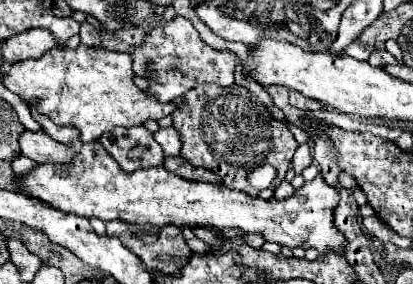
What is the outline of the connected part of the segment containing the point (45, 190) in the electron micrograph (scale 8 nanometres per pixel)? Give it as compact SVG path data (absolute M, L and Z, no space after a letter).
M30 108L32 117L41 125L42 130L58 142L64 142L68 146L72 146L76 150L76 158L74 162L70 162L68 166L56 166L56 164L40 164L38 168L34 168L32 172L28 172L26 176L20 178L20 182L24 182L24 188L30 196L40 198L42 202L62 210L62 212L70 212L70 214L80 214L84 218L100 218L100 220L122 220L126 224L140 224L144 228L150 228L150 236L154 236L154 240L158 238L158 230L166 224L176 224L176 226L184 226L184 228L214 228L214 230L226 230L226 228L238 228L242 232L250 232L250 234L258 234L262 236L266 242L276 242L280 246L288 246L288 248L314 248L320 252L320 256L328 254L328 252L336 252L342 254L348 240L344 238L344 234L334 226L334 208L340 200L340 194L336 192L336 188L328 186L322 176L316 176L312 182L304 184L302 188L298 188L290 198L284 200L262 200L262 198L252 198L242 190L228 190L222 184L210 184L210 182L194 182L194 180L186 180L178 174L168 172L164 166L156 166L156 168L140 168L132 174L124 174L120 170L120 166L116 164L116 160L98 144L98 142L88 142L84 144L80 140L80 132L74 126L60 126L54 124L48 116L40 114L36 108Z

